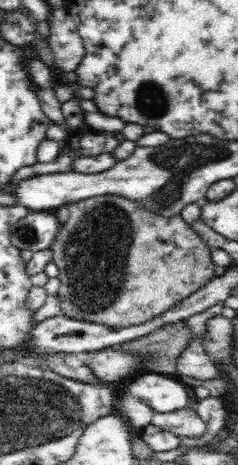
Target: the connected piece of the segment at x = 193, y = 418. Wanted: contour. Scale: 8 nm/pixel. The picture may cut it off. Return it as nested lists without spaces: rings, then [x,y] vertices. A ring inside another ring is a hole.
[[[188,408],[169,413],[157,412],[151,424],[183,437],[201,438],[207,432],[205,422],[195,410]]]

